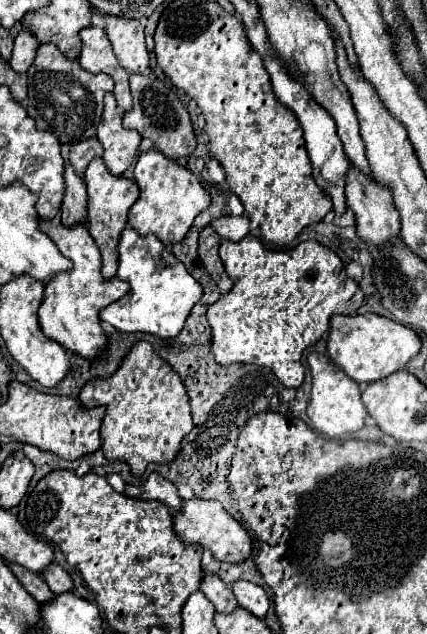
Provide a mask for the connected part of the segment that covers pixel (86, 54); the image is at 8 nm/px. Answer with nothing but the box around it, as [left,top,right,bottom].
[80,27,132,111]

